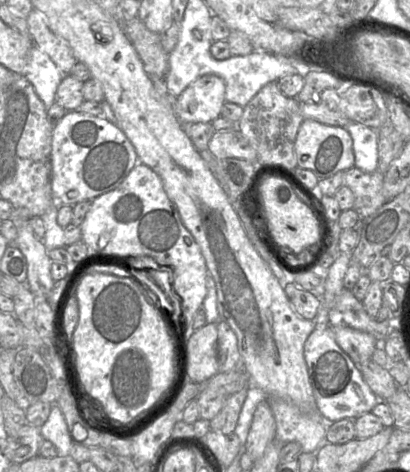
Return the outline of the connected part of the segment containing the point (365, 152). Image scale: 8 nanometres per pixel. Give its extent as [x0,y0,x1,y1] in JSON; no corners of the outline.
[344,122,378,173]

